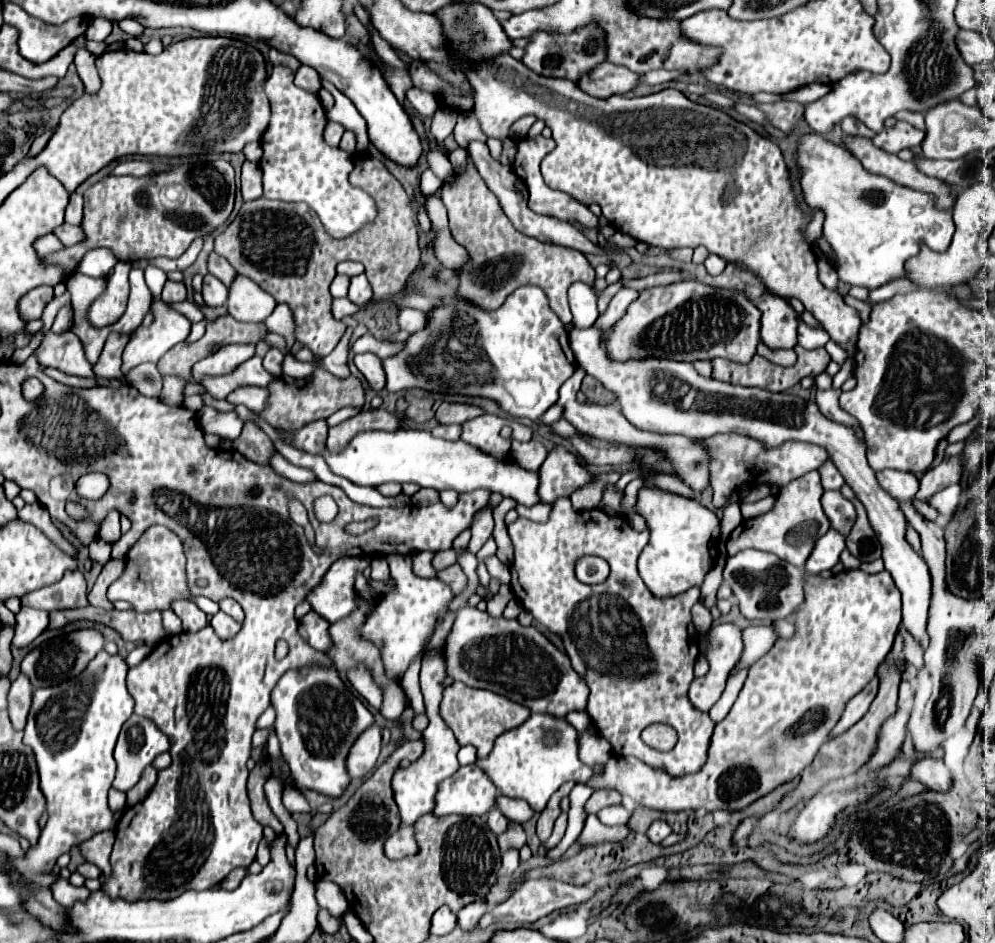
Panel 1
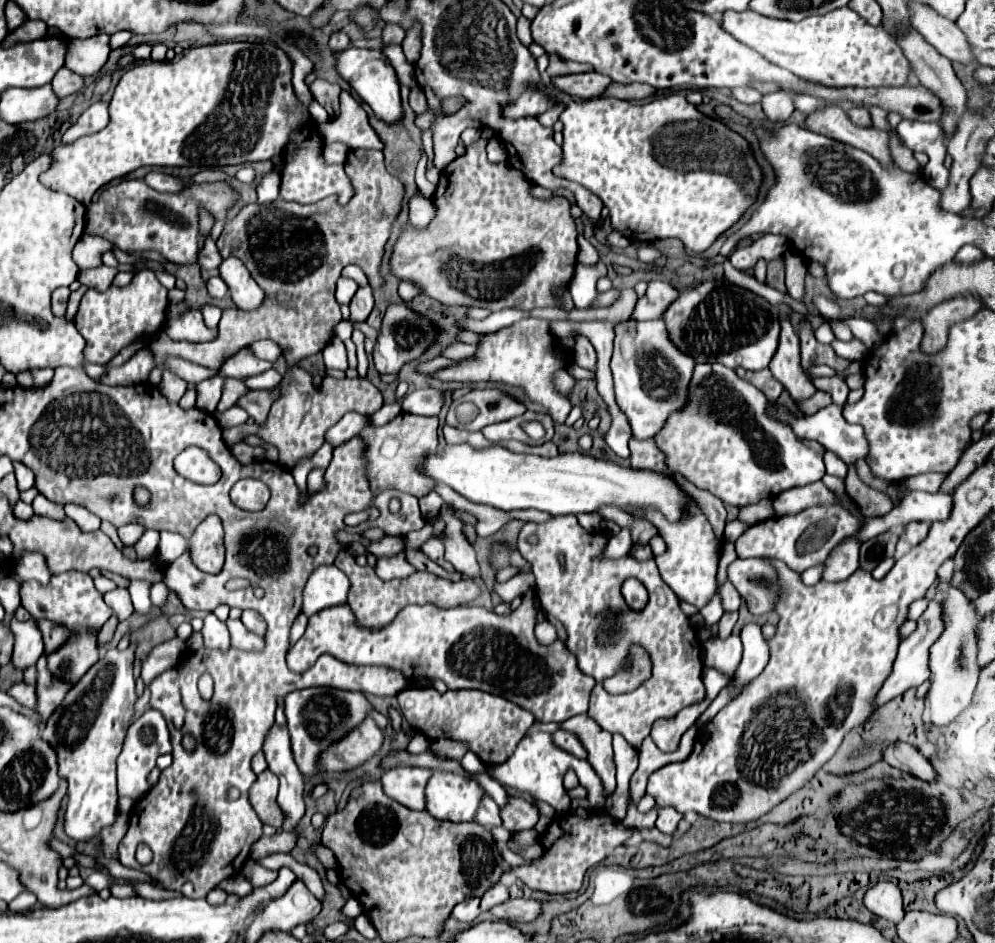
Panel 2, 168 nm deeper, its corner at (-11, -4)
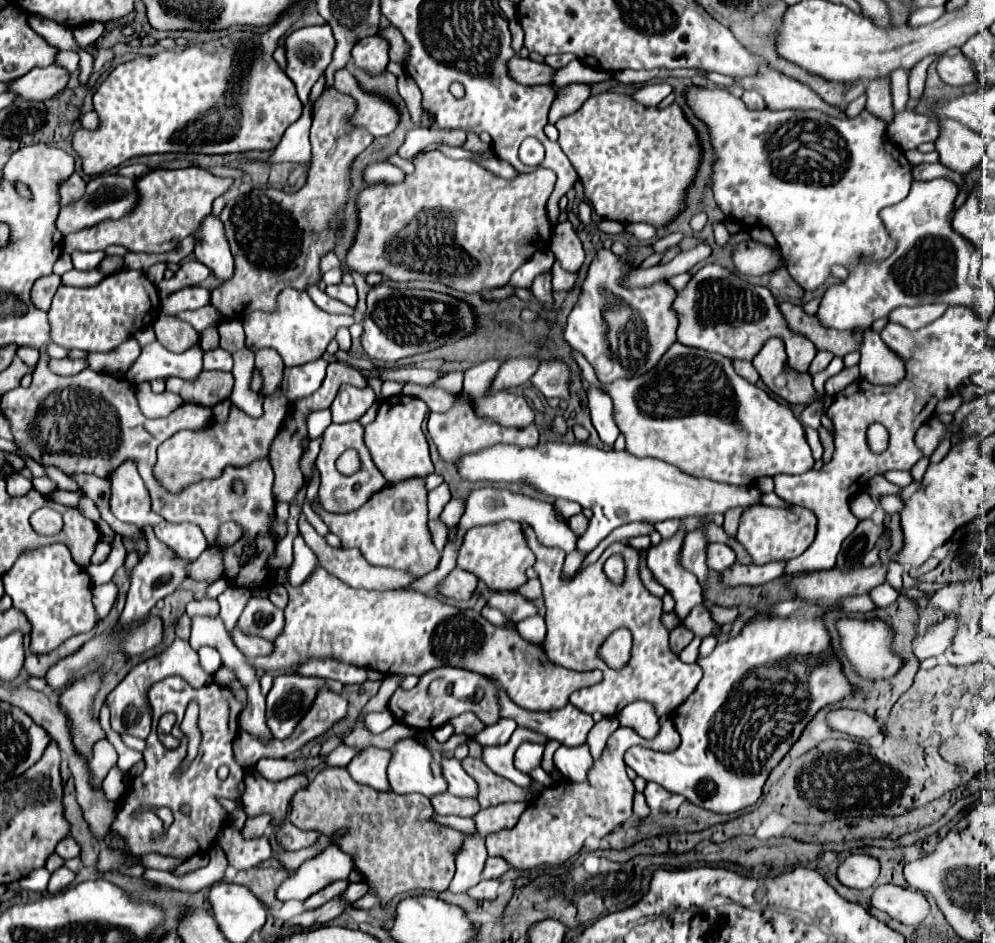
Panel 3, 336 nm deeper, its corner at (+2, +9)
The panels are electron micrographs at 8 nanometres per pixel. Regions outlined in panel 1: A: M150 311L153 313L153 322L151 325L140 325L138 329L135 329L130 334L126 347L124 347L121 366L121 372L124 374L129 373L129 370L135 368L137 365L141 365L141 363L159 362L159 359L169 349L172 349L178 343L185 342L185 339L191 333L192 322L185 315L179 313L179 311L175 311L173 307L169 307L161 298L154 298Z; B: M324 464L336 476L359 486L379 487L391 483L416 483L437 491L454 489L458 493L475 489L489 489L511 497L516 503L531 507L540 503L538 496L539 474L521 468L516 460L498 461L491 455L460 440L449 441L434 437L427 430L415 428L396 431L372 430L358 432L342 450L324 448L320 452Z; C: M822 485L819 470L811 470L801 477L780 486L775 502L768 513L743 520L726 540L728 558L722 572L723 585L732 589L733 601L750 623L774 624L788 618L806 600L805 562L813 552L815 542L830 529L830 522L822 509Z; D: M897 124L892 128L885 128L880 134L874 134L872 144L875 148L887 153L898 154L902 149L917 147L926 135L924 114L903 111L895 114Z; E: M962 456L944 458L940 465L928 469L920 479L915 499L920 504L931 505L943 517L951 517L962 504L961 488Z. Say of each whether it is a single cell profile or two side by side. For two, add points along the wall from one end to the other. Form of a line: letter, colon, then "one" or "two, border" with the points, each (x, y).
A: one
B: one
C: two, border (728, 556), (744, 548), (757, 548), (766, 552), (773, 552), (780, 558), (803, 567)
D: two, border (898, 121), (906, 121), (925, 132)
E: two, border (958, 485), (956, 483), (947, 485), (934, 494), (927, 501), (928, 503)

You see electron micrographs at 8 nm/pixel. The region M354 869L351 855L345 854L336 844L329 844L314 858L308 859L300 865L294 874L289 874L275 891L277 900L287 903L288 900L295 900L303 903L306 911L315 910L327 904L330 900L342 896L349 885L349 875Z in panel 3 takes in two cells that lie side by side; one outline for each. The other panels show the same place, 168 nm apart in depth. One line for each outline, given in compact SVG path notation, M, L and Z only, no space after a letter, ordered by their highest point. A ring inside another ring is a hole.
M329 844L314 858L300 865L294 874L289 874L275 891L277 900L304 902L312 894L340 880L348 880L354 869L351 855L345 854L336 844Z
M340 880L326 888L323 888L323 890L319 890L316 894L312 894L308 900L302 902L304 910L315 910L315 908L327 904L327 902L337 898L337 896L342 896L348 885L348 880Z

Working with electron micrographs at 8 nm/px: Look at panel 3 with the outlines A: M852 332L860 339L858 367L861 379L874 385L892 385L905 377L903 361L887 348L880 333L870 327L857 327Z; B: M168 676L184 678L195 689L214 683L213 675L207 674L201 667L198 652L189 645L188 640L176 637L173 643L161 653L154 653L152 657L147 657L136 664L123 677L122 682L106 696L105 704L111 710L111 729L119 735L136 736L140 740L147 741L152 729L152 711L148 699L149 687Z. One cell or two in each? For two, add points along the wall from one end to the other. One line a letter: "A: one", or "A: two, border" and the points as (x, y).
A: one
B: one

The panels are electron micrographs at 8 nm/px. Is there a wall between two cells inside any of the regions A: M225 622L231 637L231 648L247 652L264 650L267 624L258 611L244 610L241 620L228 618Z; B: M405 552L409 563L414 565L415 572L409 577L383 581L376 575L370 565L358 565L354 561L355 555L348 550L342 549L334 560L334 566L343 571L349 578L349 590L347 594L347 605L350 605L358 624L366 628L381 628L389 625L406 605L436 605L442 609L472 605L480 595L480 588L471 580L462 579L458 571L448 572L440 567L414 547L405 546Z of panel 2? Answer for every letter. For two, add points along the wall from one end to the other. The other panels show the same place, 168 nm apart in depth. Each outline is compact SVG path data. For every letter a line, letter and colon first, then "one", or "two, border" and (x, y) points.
A: two, border (241, 620), (249, 630), (264, 638)
B: two, border (415, 570), (428, 570), (455, 581), (461, 579)

